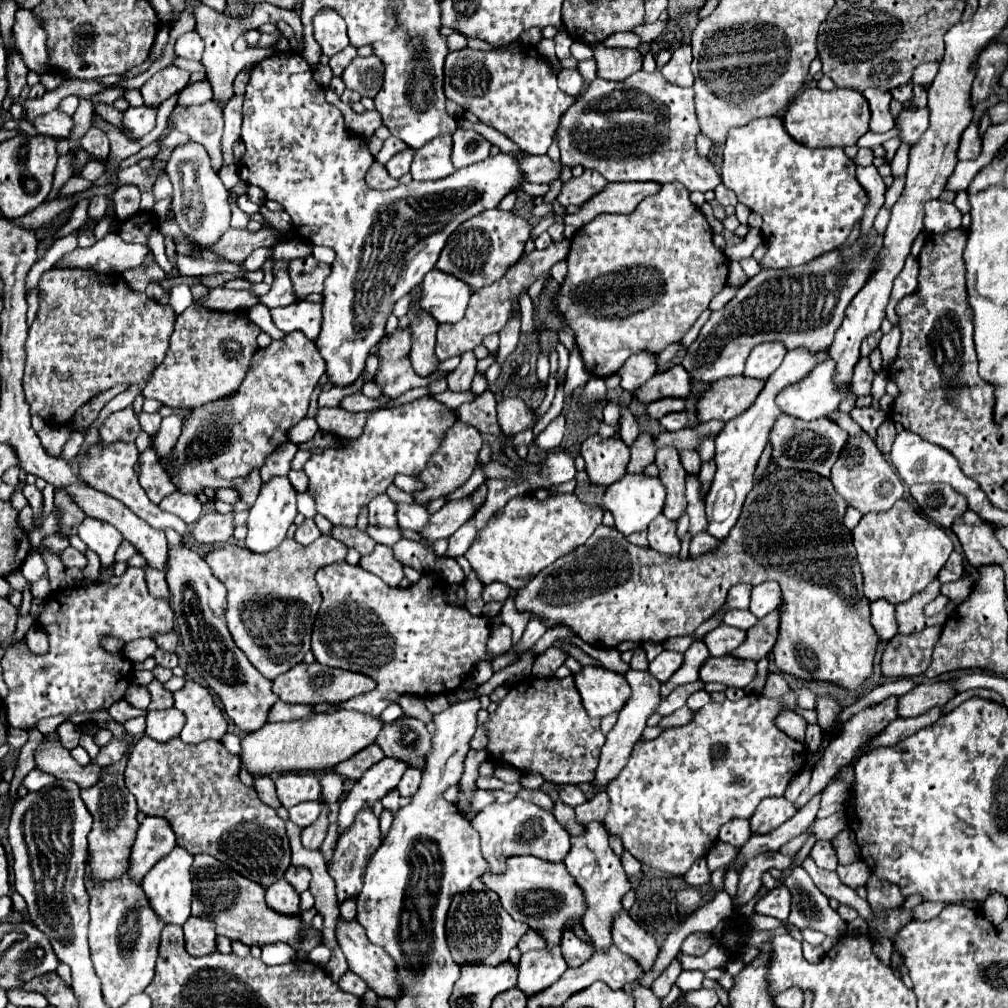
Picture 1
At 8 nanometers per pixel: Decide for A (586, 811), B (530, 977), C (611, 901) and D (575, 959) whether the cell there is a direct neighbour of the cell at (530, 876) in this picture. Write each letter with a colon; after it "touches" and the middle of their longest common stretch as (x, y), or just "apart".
A: apart
B: touches (552, 948)
C: touches (578, 887)
D: touches (561, 936)

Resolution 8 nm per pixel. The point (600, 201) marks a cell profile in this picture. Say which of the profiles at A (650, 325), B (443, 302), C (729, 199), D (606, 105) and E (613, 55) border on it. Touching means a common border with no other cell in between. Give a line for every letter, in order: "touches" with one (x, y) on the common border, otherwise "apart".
A: touches (622, 213)
B: apart
C: apart
D: touches (635, 181)
E: apart

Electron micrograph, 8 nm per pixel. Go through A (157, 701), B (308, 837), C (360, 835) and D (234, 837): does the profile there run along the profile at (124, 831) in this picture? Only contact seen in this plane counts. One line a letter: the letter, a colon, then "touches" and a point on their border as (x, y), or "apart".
A: apart
B: apart
C: apart
D: touches (130, 792)

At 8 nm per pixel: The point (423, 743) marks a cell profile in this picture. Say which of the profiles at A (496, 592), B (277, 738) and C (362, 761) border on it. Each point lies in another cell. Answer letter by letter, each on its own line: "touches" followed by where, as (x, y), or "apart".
A: apart
B: touches (379, 733)
C: touches (381, 748)

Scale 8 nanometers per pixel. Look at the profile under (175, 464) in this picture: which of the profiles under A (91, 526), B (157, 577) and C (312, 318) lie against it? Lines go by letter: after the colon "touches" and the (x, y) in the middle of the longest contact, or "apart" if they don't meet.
A: apart
B: apart
C: touches (302, 333)

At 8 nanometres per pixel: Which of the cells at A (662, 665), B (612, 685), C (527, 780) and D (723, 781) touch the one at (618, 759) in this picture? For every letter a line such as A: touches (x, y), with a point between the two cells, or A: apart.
A: touches (654, 676)
B: touches (631, 692)
C: apart
D: touches (626, 762)

